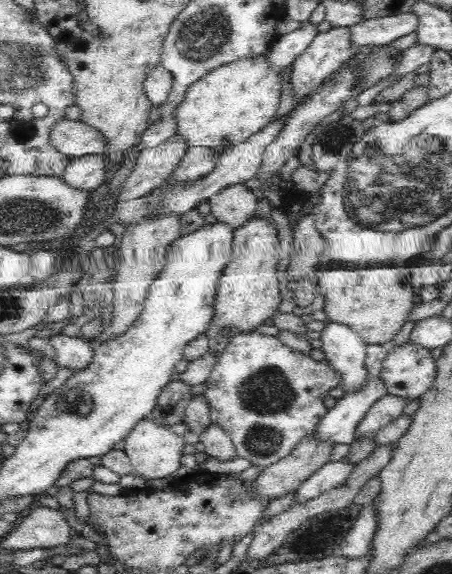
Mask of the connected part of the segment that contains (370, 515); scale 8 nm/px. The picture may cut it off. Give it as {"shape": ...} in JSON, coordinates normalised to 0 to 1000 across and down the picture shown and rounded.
{"shape":[[[827,878],[805,882],[765,930],[765,937],[757,941],[754,965],[761,970],[792,972],[814,963],[832,937],[832,923],[836,923],[836,887]]]}

